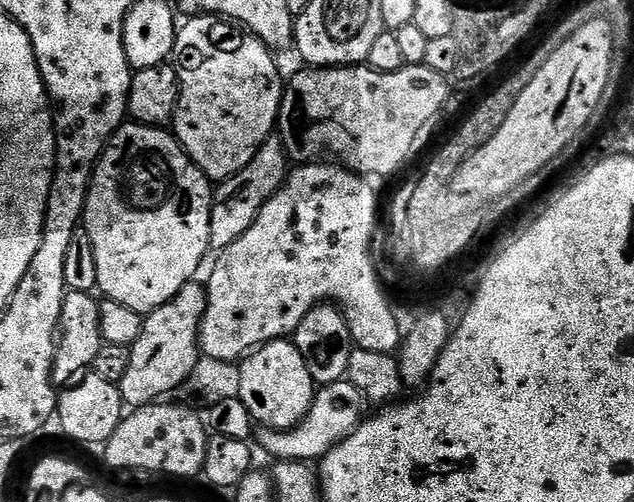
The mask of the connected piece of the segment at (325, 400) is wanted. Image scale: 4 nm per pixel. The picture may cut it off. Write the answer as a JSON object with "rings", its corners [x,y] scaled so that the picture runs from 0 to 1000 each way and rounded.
{"rings":[[[541,755],[522,767],[509,767],[497,781],[486,827],[479,827],[479,835],[465,855],[415,853],[405,865],[404,878],[413,884],[413,894],[423,908],[432,910],[434,920],[495,922],[533,888],[563,847],[571,845],[580,823],[577,811],[580,813],[580,797],[552,757]]]}

